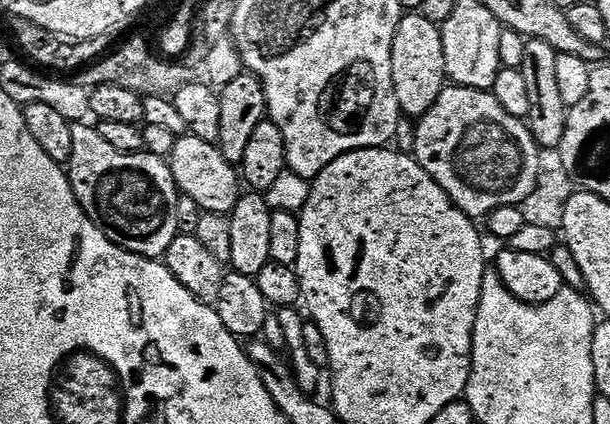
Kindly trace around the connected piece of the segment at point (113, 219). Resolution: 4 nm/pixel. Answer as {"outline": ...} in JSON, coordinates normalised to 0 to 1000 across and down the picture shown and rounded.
{"outline":[[[128,285],[115,302],[118,314],[118,370],[111,387],[111,410],[115,415],[115,434],[121,448],[125,474],[138,493],[138,502],[159,535],[174,552],[177,568],[184,568],[190,580],[202,583],[207,592],[215,592],[225,601],[233,601],[238,611],[264,613],[272,599],[275,578],[282,578],[282,568],[295,550],[292,540],[292,465],[293,446],[285,434],[285,420],[279,406],[277,382],[270,373],[266,375],[259,366],[244,366],[244,354],[234,351],[223,361],[203,361],[197,351],[190,351],[190,342],[184,342],[184,333],[172,316],[169,321],[154,300],[146,300],[146,288]]]}

